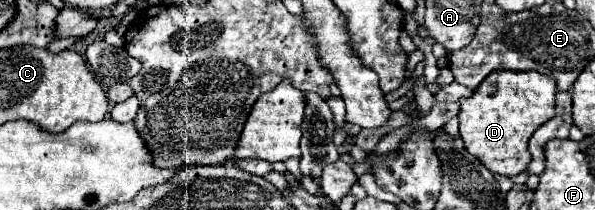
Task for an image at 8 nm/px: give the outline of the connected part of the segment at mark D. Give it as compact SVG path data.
M493 71L489 73L481 85L473 91L471 97L465 97L459 101L459 135L465 141L465 149L475 155L491 173L515 177L527 169L531 163L531 153L527 149L527 143L537 127L541 127L545 121L549 121L555 113L555 93L557 85L551 81L551 77L543 77L541 73L527 73L527 71Z

